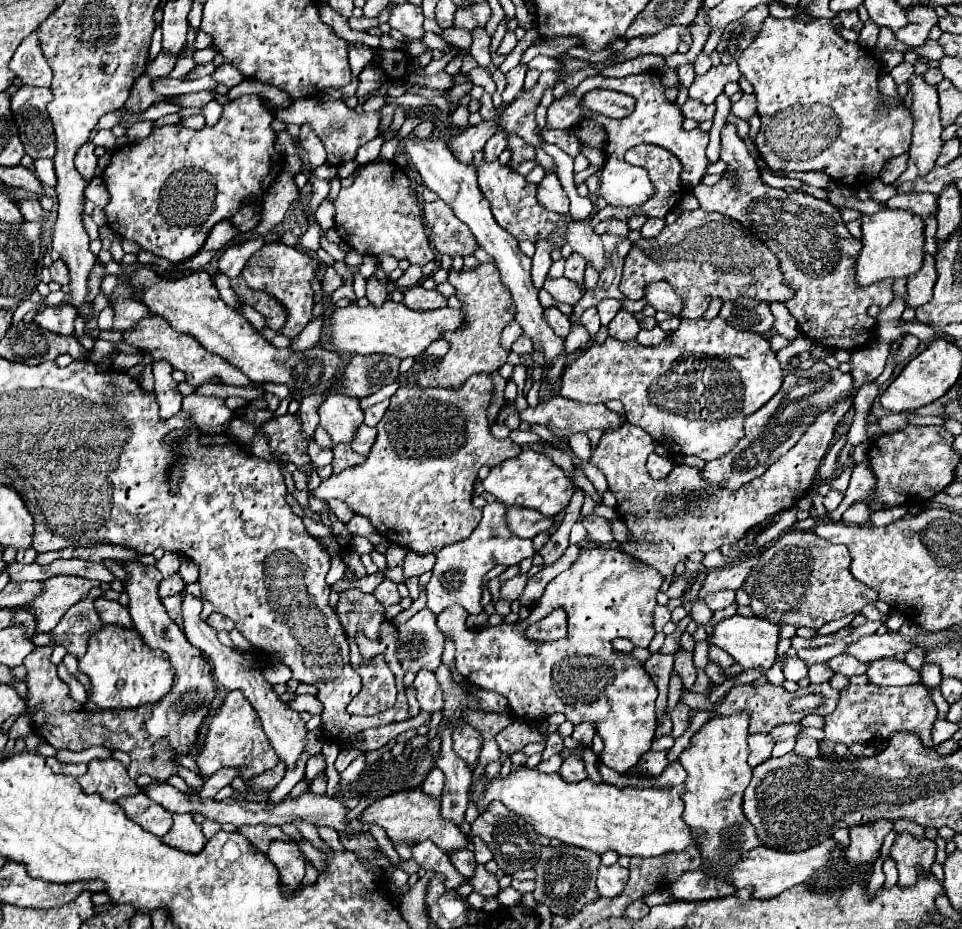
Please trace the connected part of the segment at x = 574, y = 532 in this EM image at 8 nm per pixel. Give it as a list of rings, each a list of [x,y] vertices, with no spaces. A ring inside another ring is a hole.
[[[575,523],[573,525],[573,529],[571,529],[571,537],[569,537],[569,541],[571,543],[591,543],[591,545],[595,545],[595,547],[599,547],[599,543],[593,543],[589,537],[587,537],[587,531],[585,531],[585,527],[583,527],[583,523]]]

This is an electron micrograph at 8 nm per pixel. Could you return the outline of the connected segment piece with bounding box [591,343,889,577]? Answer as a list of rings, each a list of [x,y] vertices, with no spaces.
[[[877,343],[853,351],[849,359],[849,375],[853,377],[851,395],[835,403],[831,409],[823,411],[821,423],[813,423],[795,447],[791,447],[781,459],[777,459],[777,463],[773,463],[761,477],[753,479],[747,487],[741,487],[739,491],[711,487],[703,481],[699,469],[687,465],[675,467],[667,479],[655,481],[649,477],[645,467],[649,453],[653,453],[657,445],[649,437],[649,433],[631,423],[625,423],[617,431],[603,433],[599,447],[591,455],[591,463],[603,471],[611,493],[617,497],[617,513],[621,513],[621,519],[629,527],[631,543],[621,543],[623,549],[667,577],[673,575],[675,565],[679,561],[685,561],[689,553],[711,553],[717,551],[721,545],[733,545],[741,541],[749,529],[763,523],[769,515],[793,507],[795,495],[797,501],[807,495],[813,483],[813,475],[817,473],[817,467],[821,465],[833,439],[837,423],[853,405],[853,393],[861,385],[875,381],[883,373],[887,355],[887,343]]]

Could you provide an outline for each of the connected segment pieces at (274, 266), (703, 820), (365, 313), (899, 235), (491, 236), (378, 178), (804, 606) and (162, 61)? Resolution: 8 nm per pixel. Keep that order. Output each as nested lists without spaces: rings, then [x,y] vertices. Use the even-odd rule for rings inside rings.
[[[265,243],[247,261],[247,265],[243,269],[243,279],[251,289],[265,291],[283,303],[283,307],[287,311],[287,323],[277,333],[293,339],[295,335],[299,335],[305,329],[305,325],[313,317],[311,311],[315,305],[315,293],[313,293],[311,283],[317,277],[317,273],[319,273],[319,261],[309,257],[307,253],[303,253],[295,247],[287,247],[283,243]]]
[[[749,713],[713,717],[691,737],[693,747],[685,749],[679,757],[687,771],[685,793],[681,795],[685,803],[683,821],[693,831],[697,849],[703,857],[703,867],[721,867],[721,875],[729,875],[729,863],[733,863],[733,859],[745,859],[747,851],[763,845],[755,827],[743,813],[743,793],[753,775],[753,769],[747,763],[747,725]]]
[[[387,301],[381,307],[357,307],[349,305],[345,309],[335,309],[329,317],[329,329],[331,329],[331,345],[337,351],[349,351],[349,353],[385,353],[395,355],[399,359],[413,357],[417,359],[433,341],[439,341],[443,333],[455,331],[465,323],[463,311],[455,311],[451,307],[433,309],[433,311],[413,311],[405,307],[403,303]]]
[[[883,207],[875,215],[863,215],[861,217],[861,229],[863,229],[863,251],[857,259],[857,283],[861,287],[871,285],[885,277],[909,277],[921,269],[923,263],[923,219],[919,215],[913,215],[909,209],[889,209]]]
[[[435,137],[425,139],[425,141],[405,139],[403,147],[405,147],[409,159],[413,161],[413,165],[417,167],[419,175],[423,177],[425,185],[431,191],[435,191],[453,209],[453,213],[465,225],[471,227],[479,247],[483,247],[491,257],[495,257],[499,273],[501,273],[501,279],[503,279],[503,283],[509,287],[509,291],[513,295],[513,303],[515,303],[515,309],[517,309],[515,321],[521,323],[523,325],[523,333],[533,339],[535,351],[543,353],[549,363],[555,361],[557,355],[563,349],[563,339],[553,333],[553,329],[547,325],[547,321],[543,317],[545,307],[539,303],[539,291],[531,283],[531,259],[519,251],[517,241],[513,239],[513,235],[509,235],[503,227],[497,227],[497,223],[495,223],[495,219],[491,215],[489,201],[479,191],[477,175],[475,175],[473,165],[465,165],[465,163],[457,161],[453,157],[453,153],[449,151],[447,143],[441,141],[441,139],[435,139]]]
[[[391,161],[367,163],[355,177],[353,185],[341,189],[335,199],[335,229],[341,239],[363,255],[389,253],[395,259],[407,259],[411,265],[423,267],[435,261],[435,253],[425,235],[417,193],[407,173]]]
[[[791,529],[763,551],[759,565],[745,579],[743,589],[749,593],[751,609],[759,617],[777,625],[819,629],[833,619],[861,611],[867,603],[877,601],[877,591],[853,579],[849,563],[845,545],[833,545],[813,531]]]
[[[161,51],[155,61],[149,61],[149,63],[147,63],[147,71],[145,71],[145,73],[147,73],[151,79],[165,77],[165,75],[169,75],[171,69],[175,67],[175,61],[177,61],[177,57]]]

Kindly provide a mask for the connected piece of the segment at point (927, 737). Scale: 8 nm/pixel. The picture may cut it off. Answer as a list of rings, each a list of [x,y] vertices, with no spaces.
[[[923,683],[907,687],[877,687],[877,685],[847,685],[839,693],[837,709],[825,717],[825,739],[821,745],[821,755],[833,757],[833,747],[845,743],[875,743],[889,739],[895,731],[917,731],[921,733],[921,743],[931,747],[931,727],[937,719],[937,707]]]

